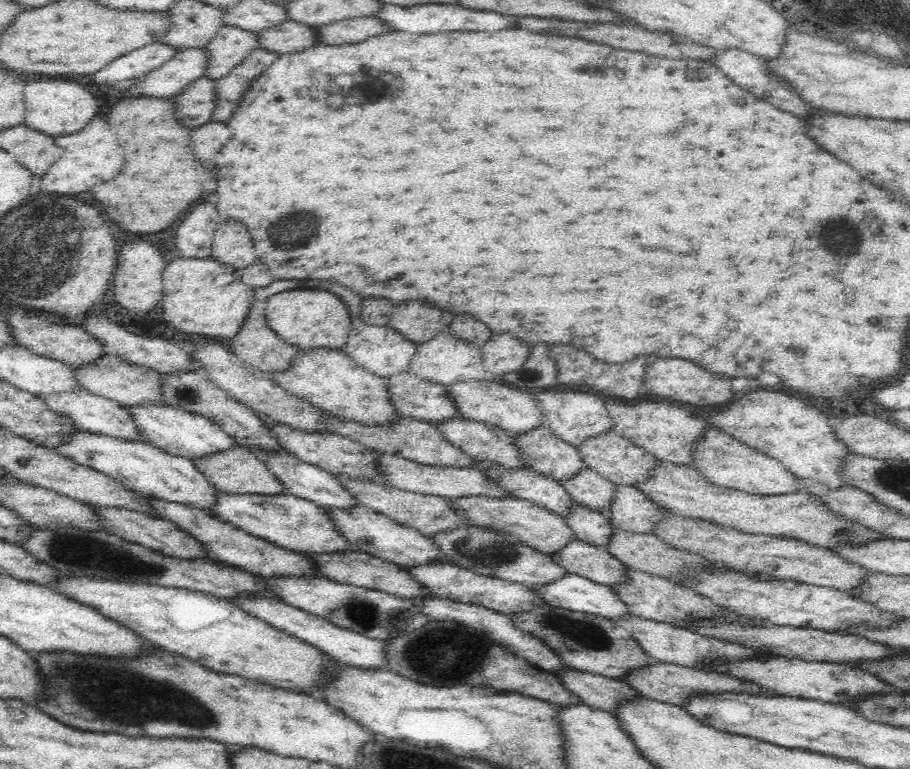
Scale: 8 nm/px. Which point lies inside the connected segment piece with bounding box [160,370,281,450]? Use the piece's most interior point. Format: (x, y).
(192, 391)

